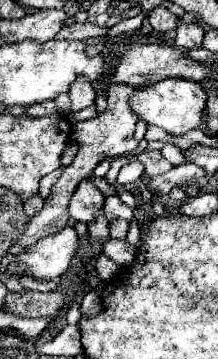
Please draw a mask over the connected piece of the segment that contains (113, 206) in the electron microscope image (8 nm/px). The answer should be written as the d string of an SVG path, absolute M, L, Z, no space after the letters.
M114 195L114 197L106 197L106 205L104 205L104 209L106 209L106 217L108 217L108 221L114 219L114 217L120 217L120 219L126 219L126 221L128 221L128 205L124 205L124 203L120 201L118 195Z

